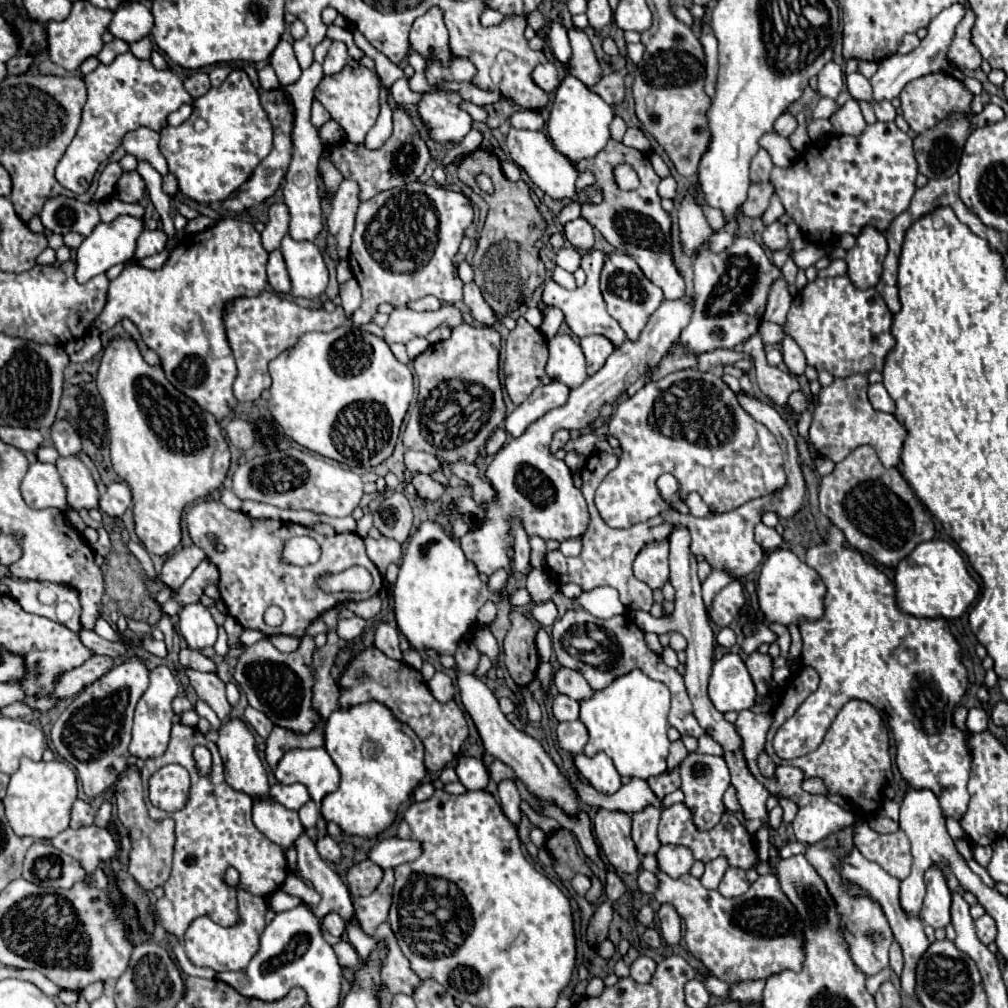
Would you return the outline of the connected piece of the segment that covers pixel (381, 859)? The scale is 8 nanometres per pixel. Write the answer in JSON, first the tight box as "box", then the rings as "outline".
{"box":[368,837,420,869],"outline":[[[392,837],[392,839],[384,839],[384,841],[378,841],[370,851],[368,851],[368,859],[372,863],[376,863],[378,867],[382,869],[388,869],[388,867],[396,867],[400,863],[406,863],[414,857],[420,855],[420,847],[418,843],[414,843],[412,839],[398,839],[398,837]]]}

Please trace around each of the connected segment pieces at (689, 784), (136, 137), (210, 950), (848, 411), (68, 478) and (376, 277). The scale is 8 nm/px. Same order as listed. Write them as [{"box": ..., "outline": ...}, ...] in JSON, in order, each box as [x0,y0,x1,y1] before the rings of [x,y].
[{"box":[680,753,730,829],"outline":[[[688,753],[680,765],[680,779],[682,779],[682,791],[684,791],[684,803],[686,807],[690,807],[692,815],[694,815],[694,823],[700,829],[710,829],[714,827],[714,823],[718,823],[718,819],[722,817],[722,813],[726,811],[724,803],[722,803],[722,795],[726,791],[726,787],[730,785],[730,773],[726,767],[724,757],[716,757],[716,755],[702,755],[702,753]]]},{"box":[108,127,168,175],"outline":[[[138,127],[136,131],[130,131],[122,145],[118,147],[118,151],[114,151],[108,159],[108,163],[112,161],[120,161],[124,155],[132,155],[138,161],[148,161],[160,175],[168,173],[168,163],[164,159],[164,155],[158,149],[158,139],[160,135],[148,127]]]},{"box":[184,891,266,971],"outline":[[[238,891],[238,921],[230,927],[222,927],[214,923],[210,917],[198,917],[192,921],[184,935],[184,947],[188,959],[198,967],[210,967],[214,971],[240,971],[258,951],[258,937],[262,927],[266,925],[266,903],[262,897],[250,895],[248,891]]]},{"box":[806,373,906,467],"outline":[[[852,373],[848,377],[834,377],[834,381],[828,387],[822,387],[818,393],[818,401],[812,413],[812,425],[810,433],[806,437],[806,443],[814,447],[816,455],[826,457],[834,463],[842,461],[852,449],[860,445],[872,445],[882,461],[884,467],[898,467],[902,443],[906,439],[906,429],[892,413],[876,411],[868,397],[868,379],[862,373]]]},{"box":[56,457,98,511],"outline":[[[60,457],[56,461],[56,469],[62,477],[62,483],[66,487],[66,499],[72,509],[80,511],[98,507],[96,483],[78,457]]]},{"box":[350,183,474,327],"outline":[[[410,183],[400,189],[382,191],[370,201],[360,203],[356,213],[356,229],[350,247],[350,269],[358,285],[362,287],[362,305],[352,313],[350,321],[358,327],[372,321],[378,305],[392,303],[394,307],[406,307],[408,301],[434,295],[440,301],[454,303],[462,299],[462,281],[452,275],[452,257],[458,253],[462,237],[474,219],[474,209],[464,193],[452,191],[438,183]]]}]

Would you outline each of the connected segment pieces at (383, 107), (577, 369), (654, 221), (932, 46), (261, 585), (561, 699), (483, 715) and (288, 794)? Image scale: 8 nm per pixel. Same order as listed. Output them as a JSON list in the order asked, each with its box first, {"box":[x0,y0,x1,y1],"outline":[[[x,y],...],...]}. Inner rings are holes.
[{"box":[366,85,392,149],"outline":[[[382,85],[380,87],[380,115],[378,115],[378,121],[376,125],[368,131],[366,135],[366,147],[370,149],[376,149],[380,147],[388,137],[390,137],[390,131],[392,131],[392,107],[390,107],[390,91]]]},{"box":[546,335,586,389],"outline":[[[556,335],[548,341],[550,359],[546,365],[546,375],[552,381],[560,381],[570,389],[580,387],[586,375],[586,361],[580,345],[570,335]]]},{"box":[576,141,684,299],"outline":[[[608,141],[608,145],[594,157],[594,159],[582,159],[582,163],[576,163],[580,171],[592,171],[596,175],[596,187],[604,193],[604,203],[600,205],[586,205],[582,207],[582,217],[592,223],[604,239],[620,253],[626,253],[636,259],[644,275],[664,291],[666,299],[684,299],[684,279],[676,271],[672,257],[670,257],[670,217],[660,207],[660,195],[656,191],[660,177],[654,173],[648,155],[644,155],[638,149],[630,149],[618,141]],[[620,163],[628,163],[640,177],[638,189],[622,191],[614,179],[614,167]]]},{"box":[870,3,968,105],"outline":[[[952,3],[950,7],[946,7],[940,15],[936,15],[930,25],[928,25],[928,35],[922,39],[922,43],[908,55],[890,55],[888,59],[884,59],[880,65],[878,65],[878,71],[872,75],[870,83],[872,83],[872,91],[874,91],[874,97],[872,97],[872,105],[886,99],[886,101],[892,101],[894,97],[900,95],[900,91],[906,87],[906,83],[922,77],[922,75],[928,75],[930,71],[946,71],[948,67],[948,49],[950,49],[950,43],[954,39],[954,33],[956,33],[956,25],[962,21],[962,17],[966,15],[968,11],[968,3]]]},{"box":[188,501,382,637],"outline":[[[206,501],[194,505],[188,515],[188,531],[194,541],[194,545],[202,547],[212,563],[216,563],[220,571],[220,595],[222,601],[228,607],[228,615],[232,615],[242,627],[246,629],[260,629],[266,635],[292,635],[292,637],[302,637],[306,627],[322,617],[322,613],[334,609],[340,603],[346,601],[362,601],[372,595],[376,595],[382,587],[382,577],[374,563],[368,559],[364,551],[364,541],[356,533],[336,533],[332,537],[320,535],[310,527],[296,525],[296,523],[284,523],[276,519],[252,519],[244,515],[242,511],[232,511],[224,507],[220,501]],[[208,535],[214,535],[218,543],[224,545],[224,551],[218,551],[214,543],[208,539]],[[294,535],[310,535],[314,537],[320,547],[322,555],[316,565],[306,565],[306,567],[292,567],[280,563],[280,551],[284,543],[294,537]],[[348,567],[366,567],[374,579],[372,587],[368,593],[324,593],[314,585],[314,579],[326,573],[338,573]],[[270,605],[278,605],[284,611],[284,623],[280,627],[268,627],[264,623],[264,611]]]},{"box":[554,695,580,721],"outline":[[[558,695],[554,699],[554,717],[558,721],[576,721],[580,715],[580,703],[566,697],[566,695]]]},{"box":[454,639,578,815],"outline":[[[462,639],[458,641],[456,645],[456,653],[454,653],[454,659],[456,659],[456,683],[458,683],[458,689],[460,689],[460,699],[462,699],[462,705],[466,709],[466,713],[472,717],[478,733],[480,733],[480,739],[484,743],[484,749],[500,759],[502,763],[506,763],[508,767],[512,767],[512,771],[516,773],[516,777],[528,787],[530,793],[534,793],[540,801],[554,801],[558,803],[568,815],[574,815],[578,811],[578,797],[576,797],[576,791],[570,787],[568,779],[560,773],[560,769],[554,765],[554,761],[548,757],[548,753],[542,749],[542,745],[526,735],[524,731],[516,729],[506,717],[504,713],[500,711],[498,707],[498,701],[494,697],[494,693],[486,687],[484,681],[480,681],[476,677],[476,669],[478,669],[478,663],[480,663],[480,651],[474,647],[472,641],[468,639]]]},{"box":[270,783,310,811],"outline":[[[276,783],[276,785],[270,787],[270,799],[284,805],[286,809],[298,811],[304,803],[310,801],[310,795],[308,795],[306,787],[300,785],[300,783],[294,783],[294,785]]]}]

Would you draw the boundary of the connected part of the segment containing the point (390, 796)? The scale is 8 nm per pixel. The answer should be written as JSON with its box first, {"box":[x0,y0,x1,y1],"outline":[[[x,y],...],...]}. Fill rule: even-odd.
{"box":[322,701,426,837],"outline":[[[378,701],[334,711],[324,729],[324,747],[340,769],[342,781],[338,791],[322,799],[322,815],[350,835],[376,837],[380,831],[388,829],[396,819],[398,807],[426,775],[424,749],[414,731]]]}

